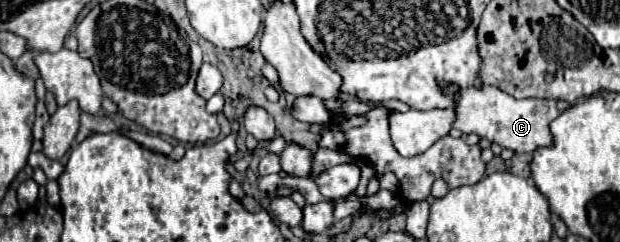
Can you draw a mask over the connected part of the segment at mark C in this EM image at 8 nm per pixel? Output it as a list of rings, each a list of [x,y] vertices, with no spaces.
[[[438,82],[438,84],[444,94],[458,96],[454,102],[456,118],[452,122],[452,128],[460,130],[462,134],[476,134],[480,138],[500,144],[502,148],[510,148],[516,154],[530,154],[538,146],[552,144],[552,134],[548,124],[560,114],[558,104],[554,100],[540,100],[540,98],[514,100],[510,94],[502,92],[496,86],[460,88],[456,84],[446,84],[446,82]]]

